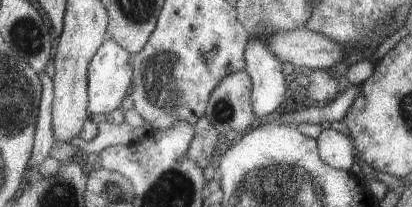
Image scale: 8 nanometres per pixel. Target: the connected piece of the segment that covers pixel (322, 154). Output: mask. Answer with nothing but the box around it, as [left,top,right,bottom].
[316,129,353,170]

